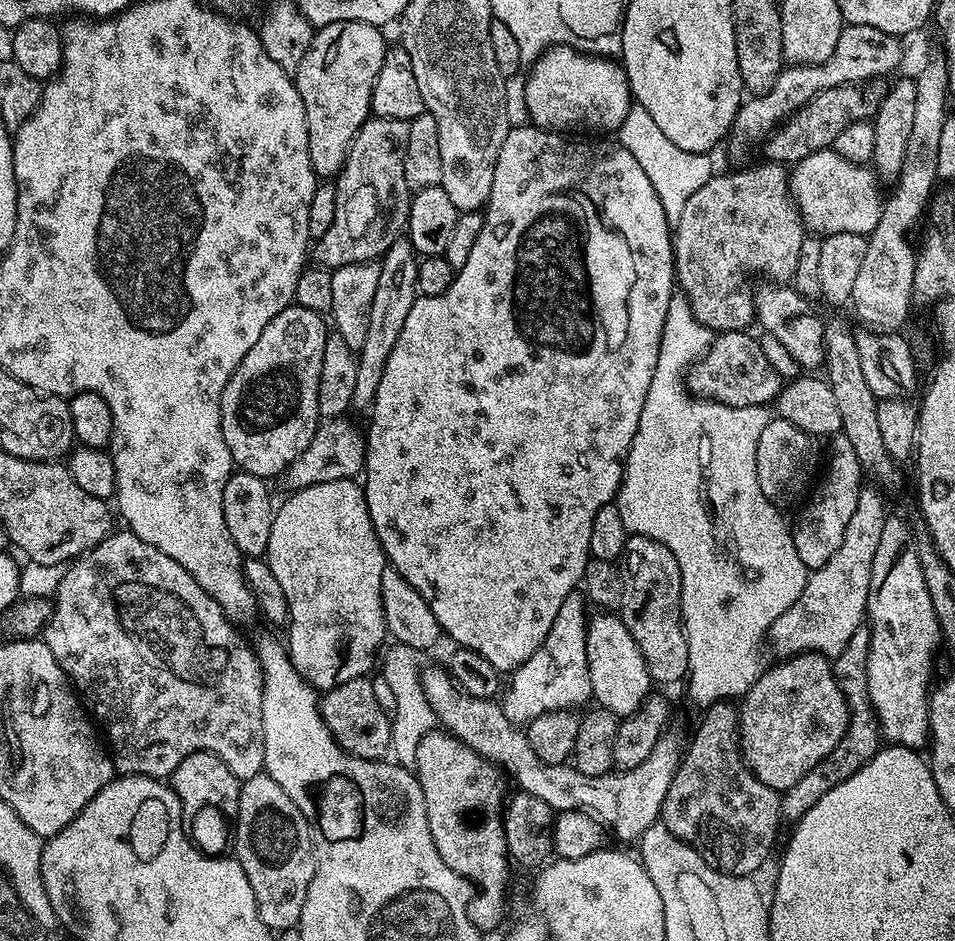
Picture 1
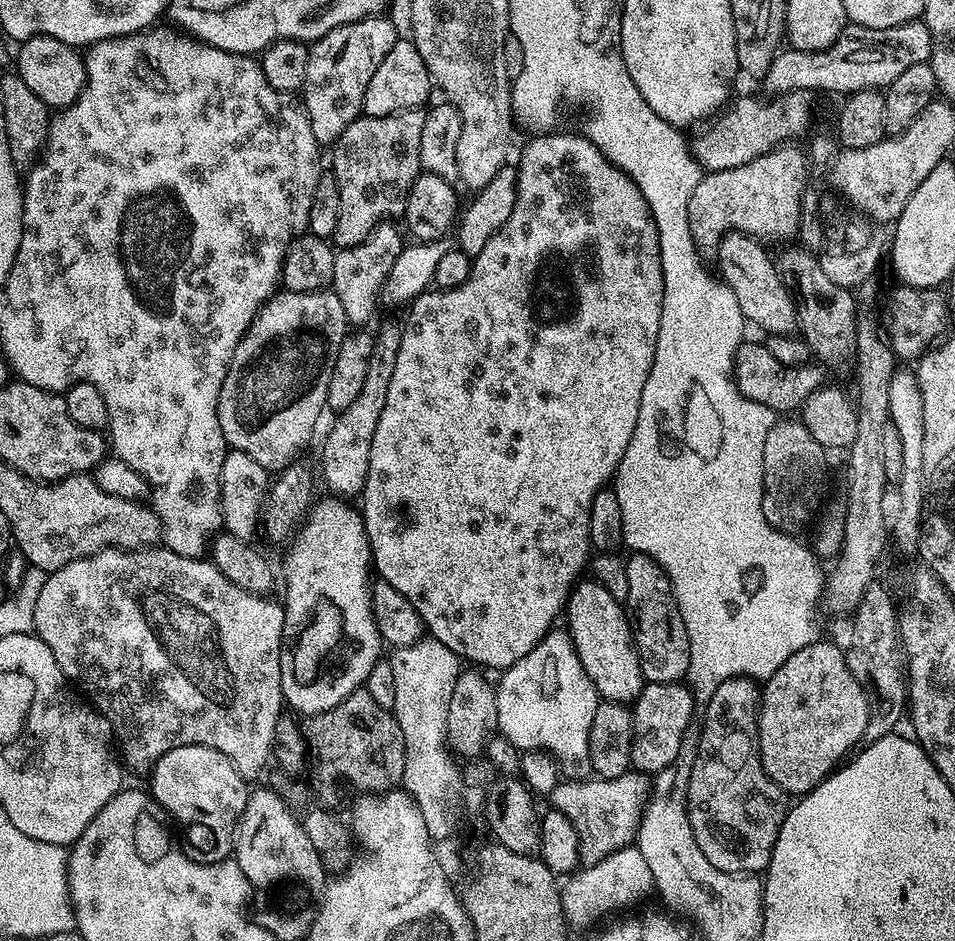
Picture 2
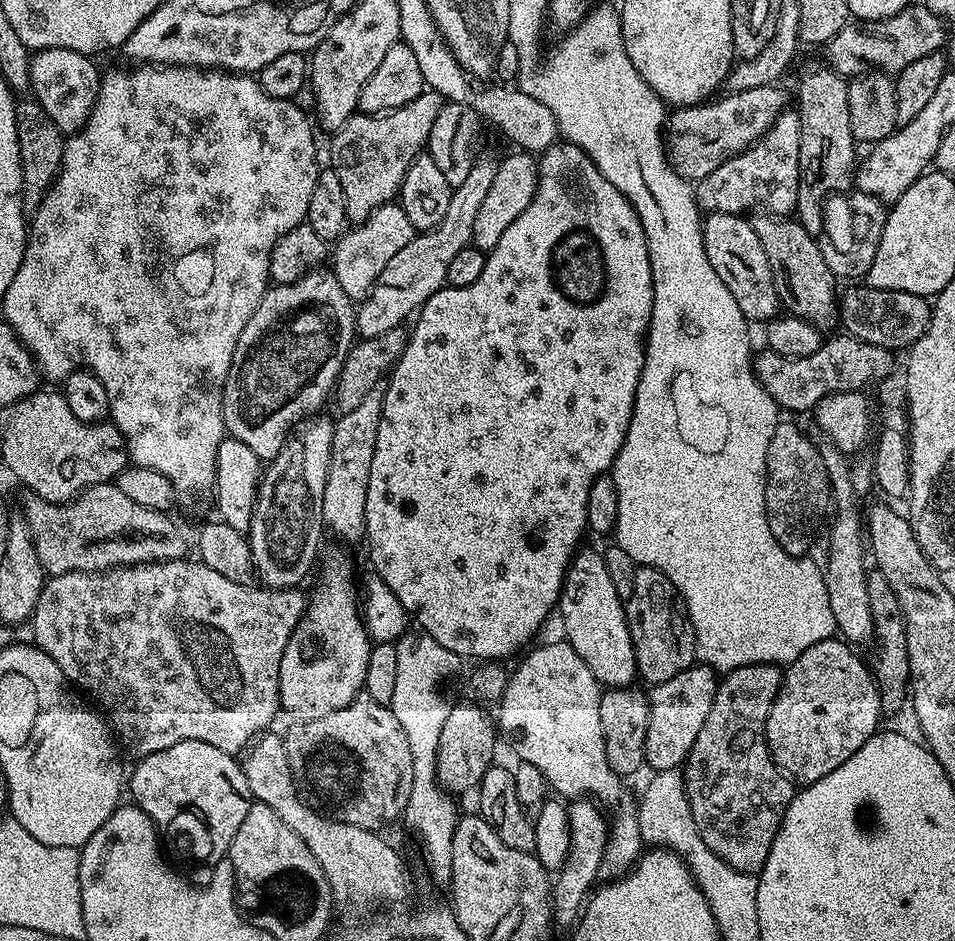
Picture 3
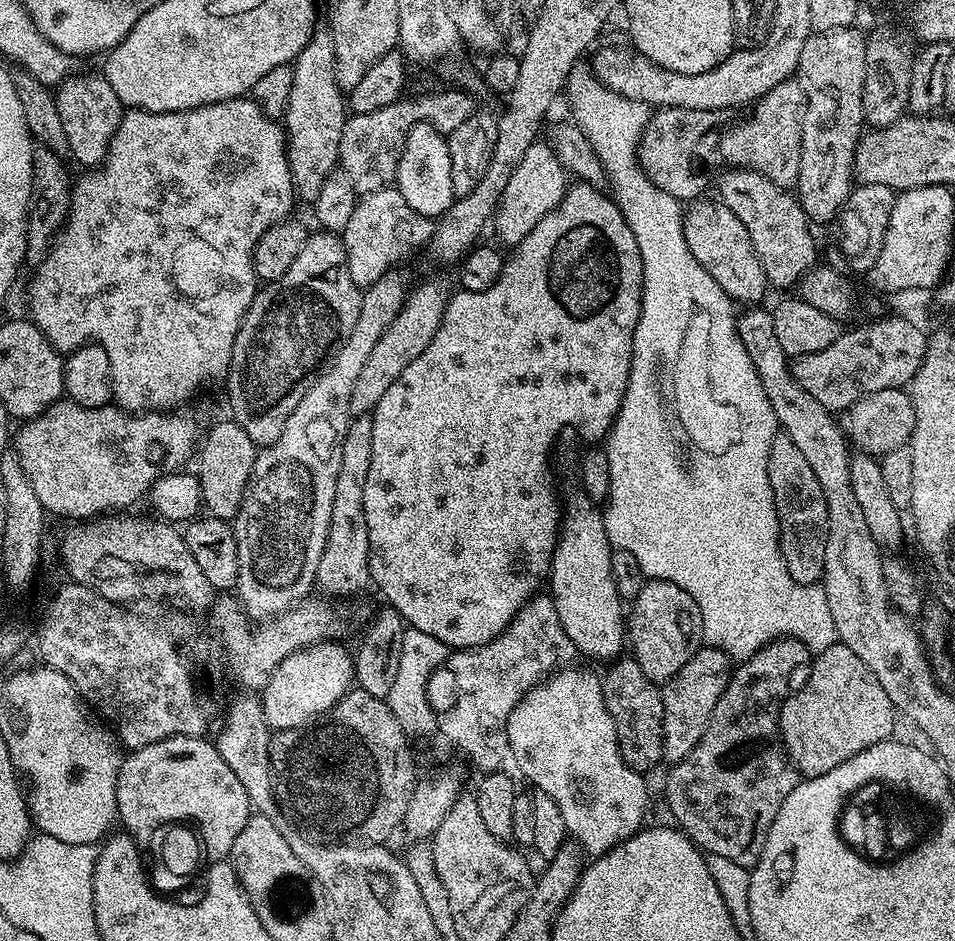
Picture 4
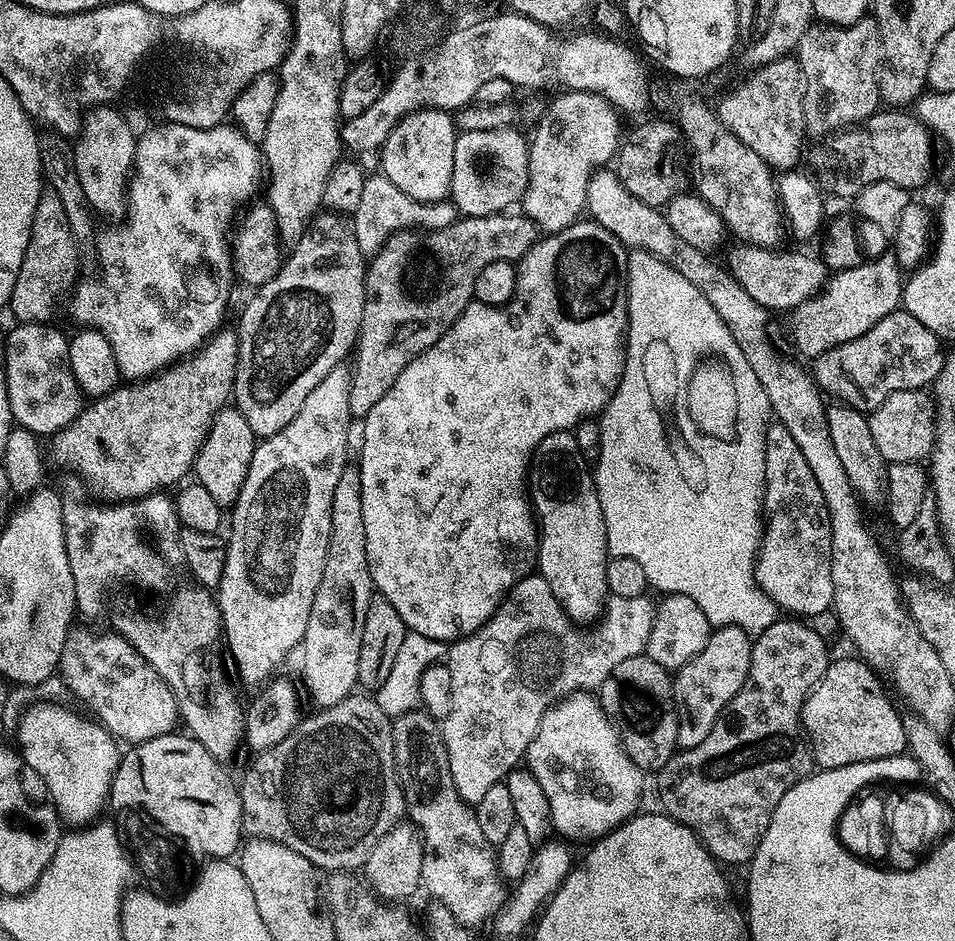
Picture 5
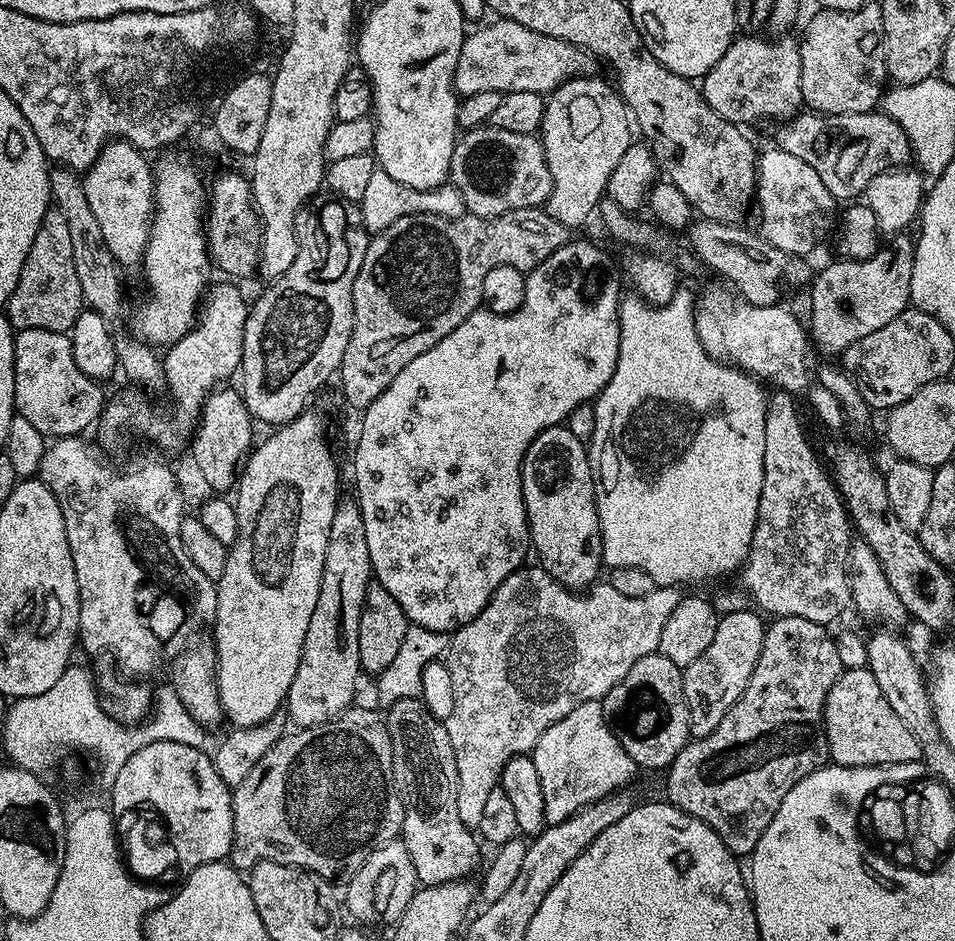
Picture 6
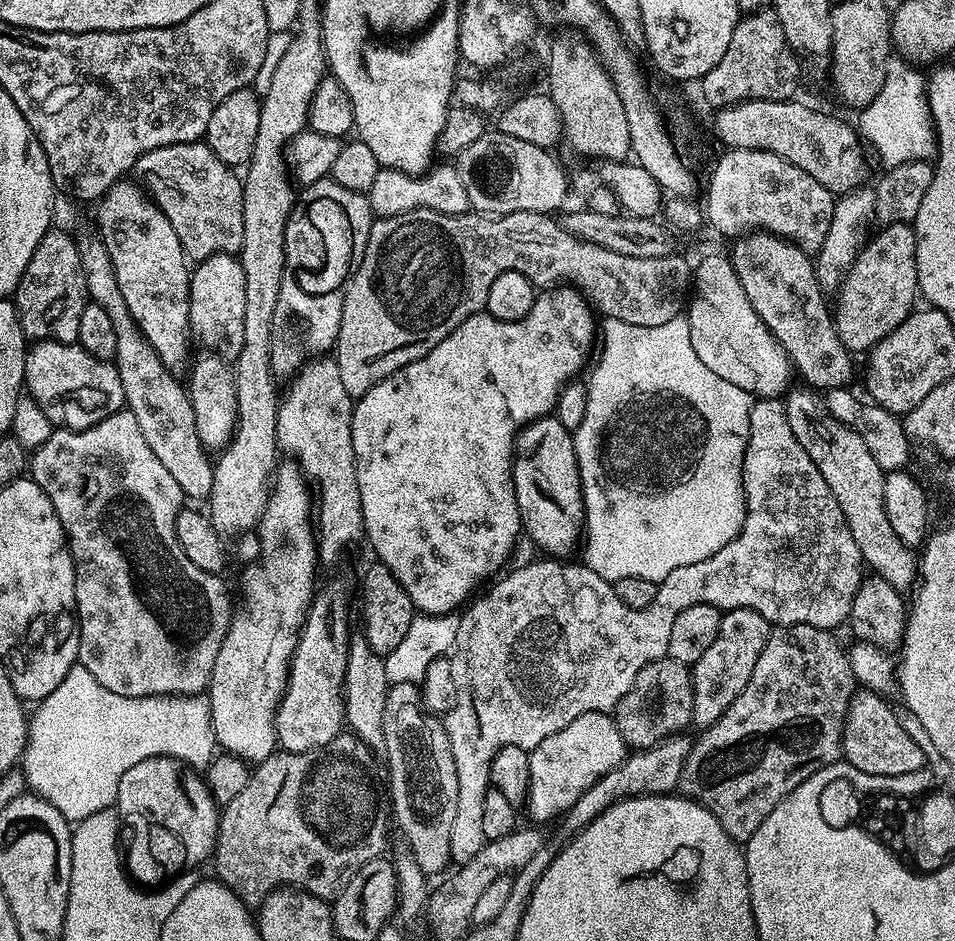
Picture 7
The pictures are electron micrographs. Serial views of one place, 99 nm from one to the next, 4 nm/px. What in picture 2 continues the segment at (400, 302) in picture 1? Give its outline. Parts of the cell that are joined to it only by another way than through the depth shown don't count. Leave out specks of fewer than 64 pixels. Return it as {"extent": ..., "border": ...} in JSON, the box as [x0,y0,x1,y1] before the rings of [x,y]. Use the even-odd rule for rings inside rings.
{"extent":[320,320,400,498],"border":[[[388,320],[377,332],[374,332],[374,343],[370,354],[370,366],[366,366],[366,379],[362,382],[362,390],[346,410],[335,417],[332,429],[324,440],[324,453],[320,460],[324,463],[324,480],[328,483],[329,493],[340,498],[359,497],[364,490],[366,474],[370,466],[370,442],[374,438],[374,430],[378,426],[378,418],[382,418],[382,409],[386,406],[386,393],[390,391],[390,378],[394,374],[394,365],[398,362],[398,346],[400,345],[399,323]]]}

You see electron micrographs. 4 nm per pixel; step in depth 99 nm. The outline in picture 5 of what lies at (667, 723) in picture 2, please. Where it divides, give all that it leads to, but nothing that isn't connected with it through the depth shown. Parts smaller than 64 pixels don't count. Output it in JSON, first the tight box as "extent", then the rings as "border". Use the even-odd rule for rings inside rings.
{"extent":[672,624,753,749],"border":[[[731,624],[725,628],[716,628],[708,637],[706,646],[690,662],[675,669],[672,676],[672,701],[676,707],[678,718],[677,745],[681,749],[693,748],[714,730],[714,722],[718,714],[742,690],[742,682],[746,682],[746,674],[750,670],[750,654],[753,637],[738,626]]]}

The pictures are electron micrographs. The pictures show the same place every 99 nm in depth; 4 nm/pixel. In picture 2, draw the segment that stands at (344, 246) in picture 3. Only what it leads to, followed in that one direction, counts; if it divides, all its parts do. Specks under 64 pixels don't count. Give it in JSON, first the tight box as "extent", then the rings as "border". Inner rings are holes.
{"extent":[330,222,406,326],"border":[[[388,222],[379,224],[363,244],[336,252],[334,278],[330,288],[336,293],[338,302],[342,302],[342,310],[346,312],[349,325],[368,326],[364,324],[371,322],[376,312],[376,303],[382,300],[384,279],[390,274],[398,254],[406,247],[405,241],[400,241],[399,230],[390,225]]]}

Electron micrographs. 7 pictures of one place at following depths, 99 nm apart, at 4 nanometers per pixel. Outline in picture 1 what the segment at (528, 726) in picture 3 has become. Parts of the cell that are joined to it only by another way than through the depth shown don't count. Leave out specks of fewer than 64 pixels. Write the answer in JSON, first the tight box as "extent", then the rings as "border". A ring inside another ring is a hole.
{"extent":[502,591,593,726],"border":[[[583,591],[571,592],[562,606],[558,606],[554,626],[550,626],[550,634],[546,634],[544,644],[534,650],[532,657],[522,667],[511,673],[509,680],[512,681],[509,682],[508,689],[505,687],[502,692],[502,707],[506,718],[510,718],[513,724],[524,726],[547,712],[568,710],[576,706],[572,704],[587,705],[593,699],[586,658],[590,612],[584,609],[584,604],[586,605],[586,596]]]}

